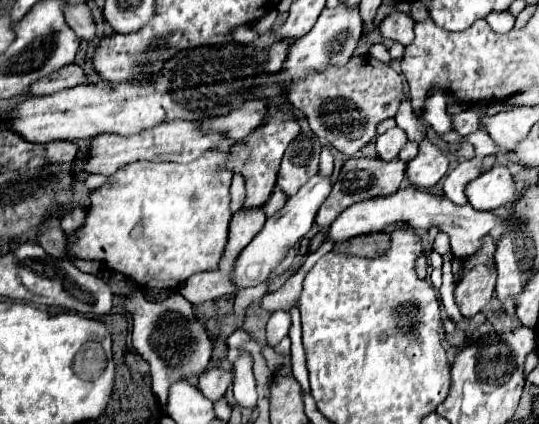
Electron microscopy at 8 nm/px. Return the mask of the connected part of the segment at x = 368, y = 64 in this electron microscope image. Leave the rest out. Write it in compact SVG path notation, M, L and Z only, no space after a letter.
M352 57L346 67L328 67L326 71L308 75L288 93L288 103L306 115L314 127L314 135L348 157L354 157L376 137L376 125L394 117L402 99L402 75L382 61L376 63L374 57Z

